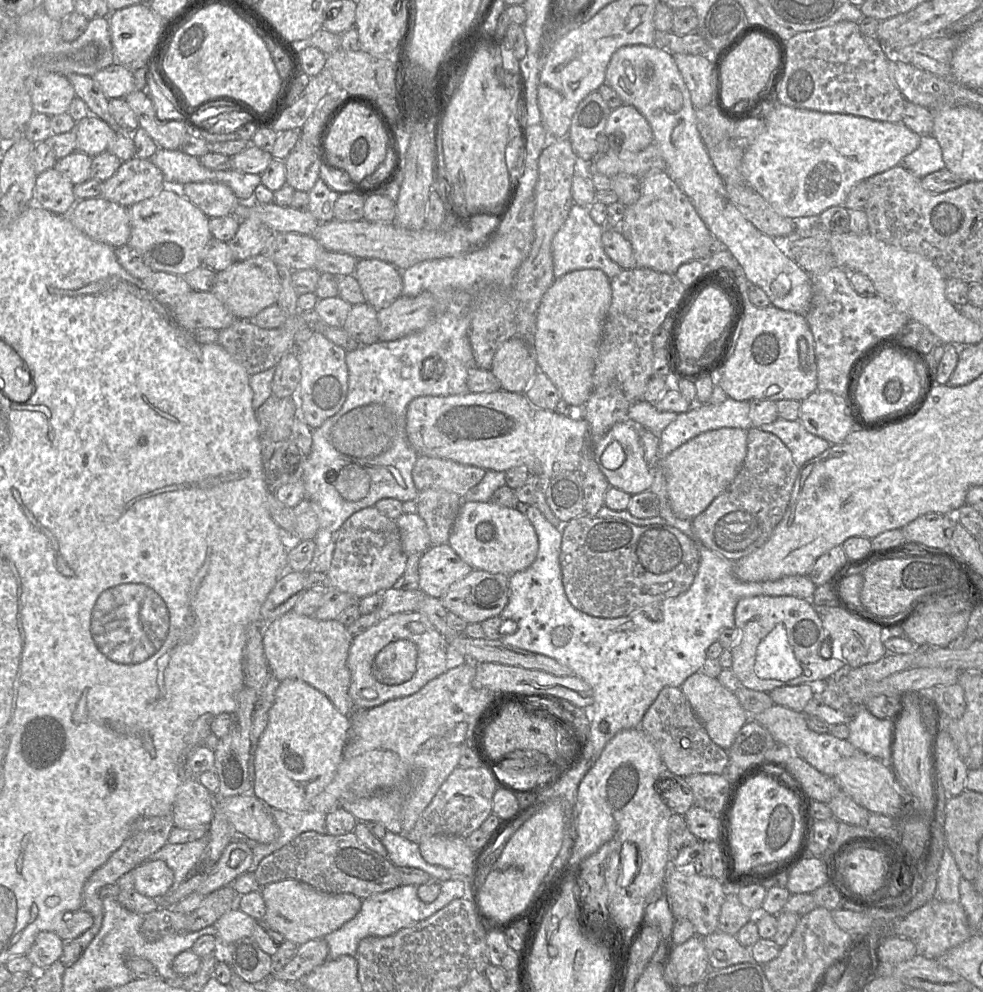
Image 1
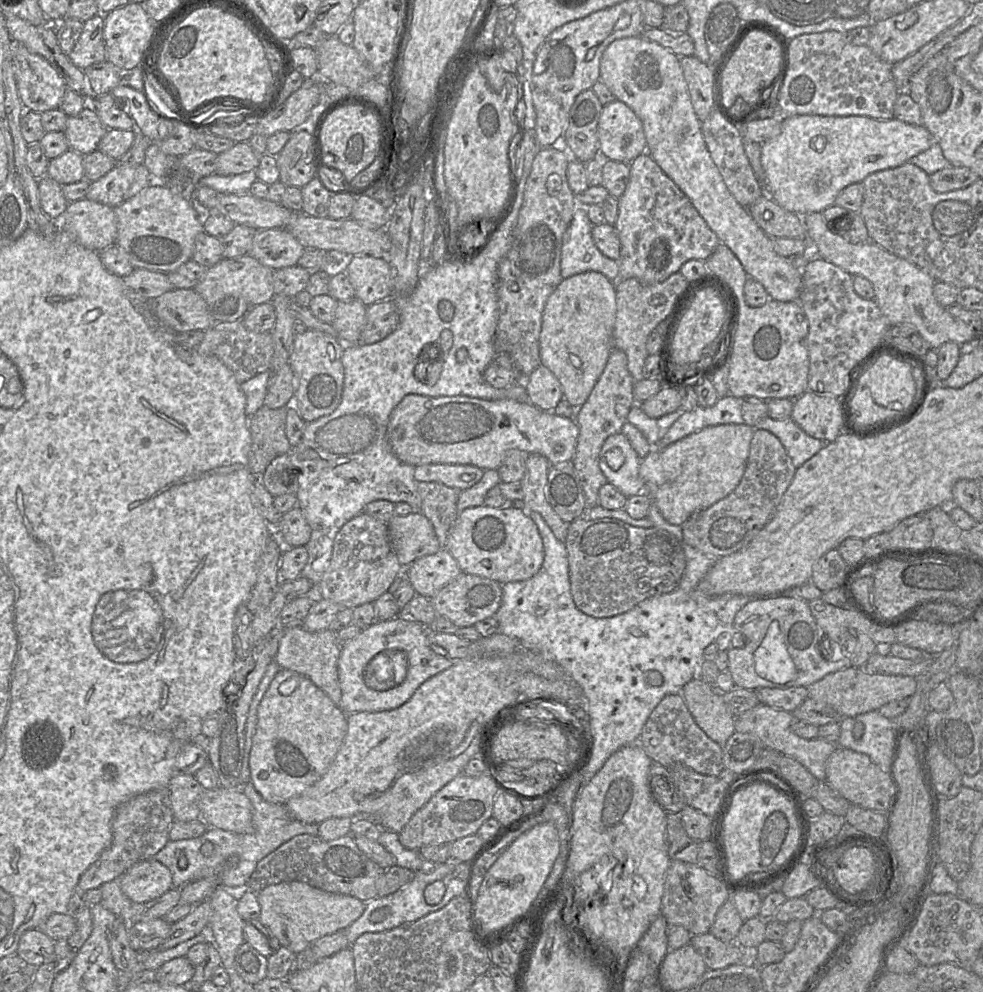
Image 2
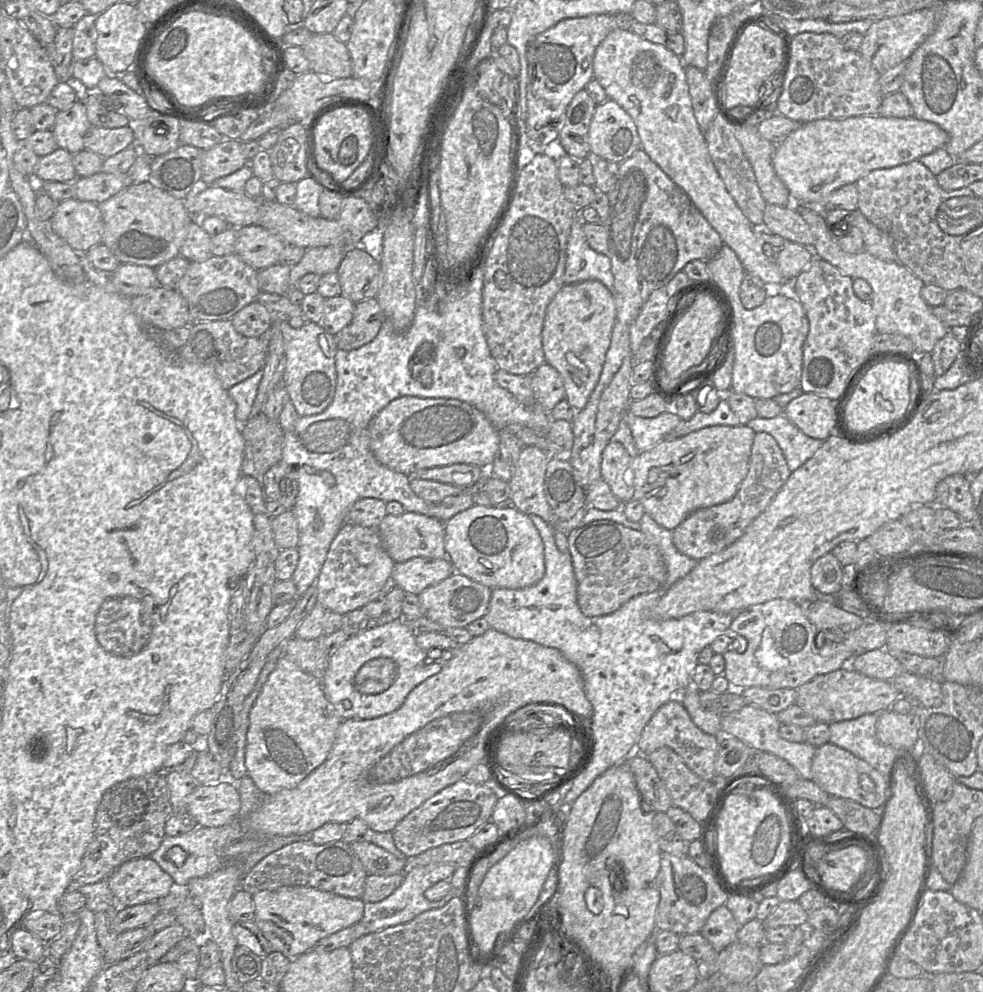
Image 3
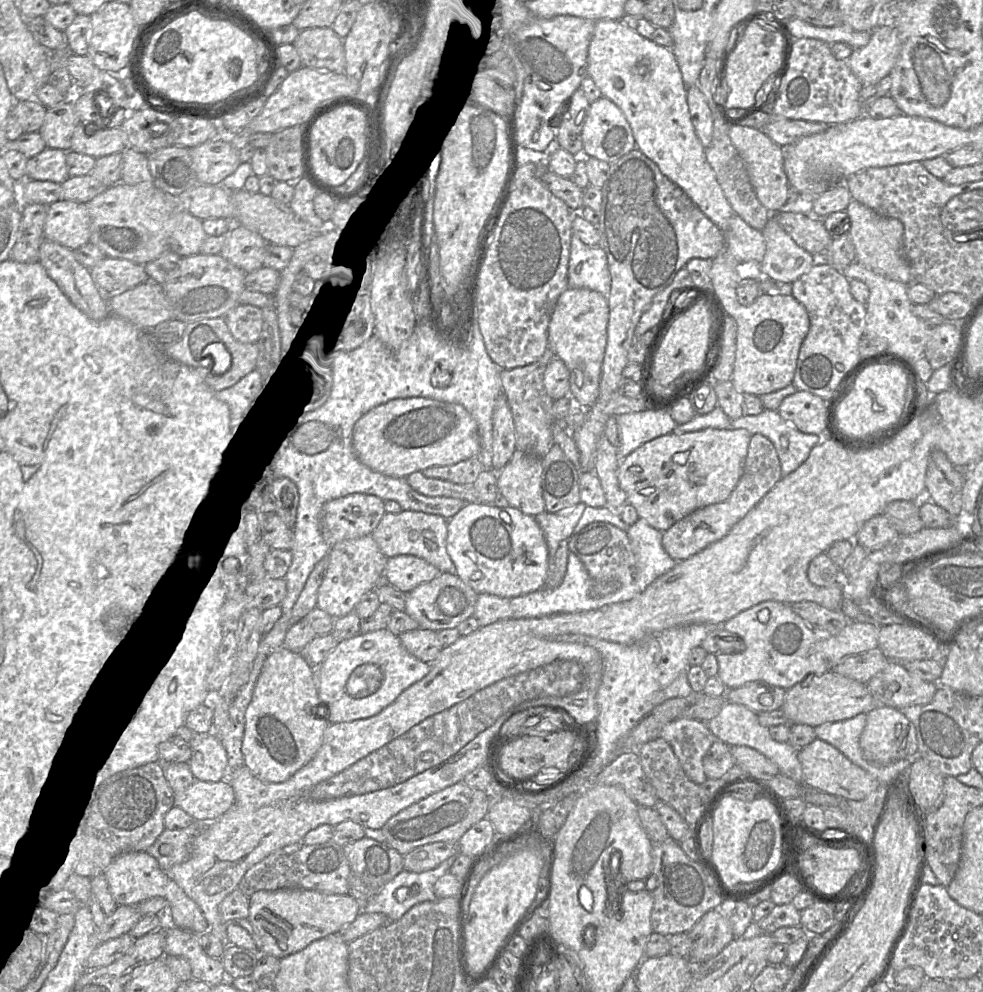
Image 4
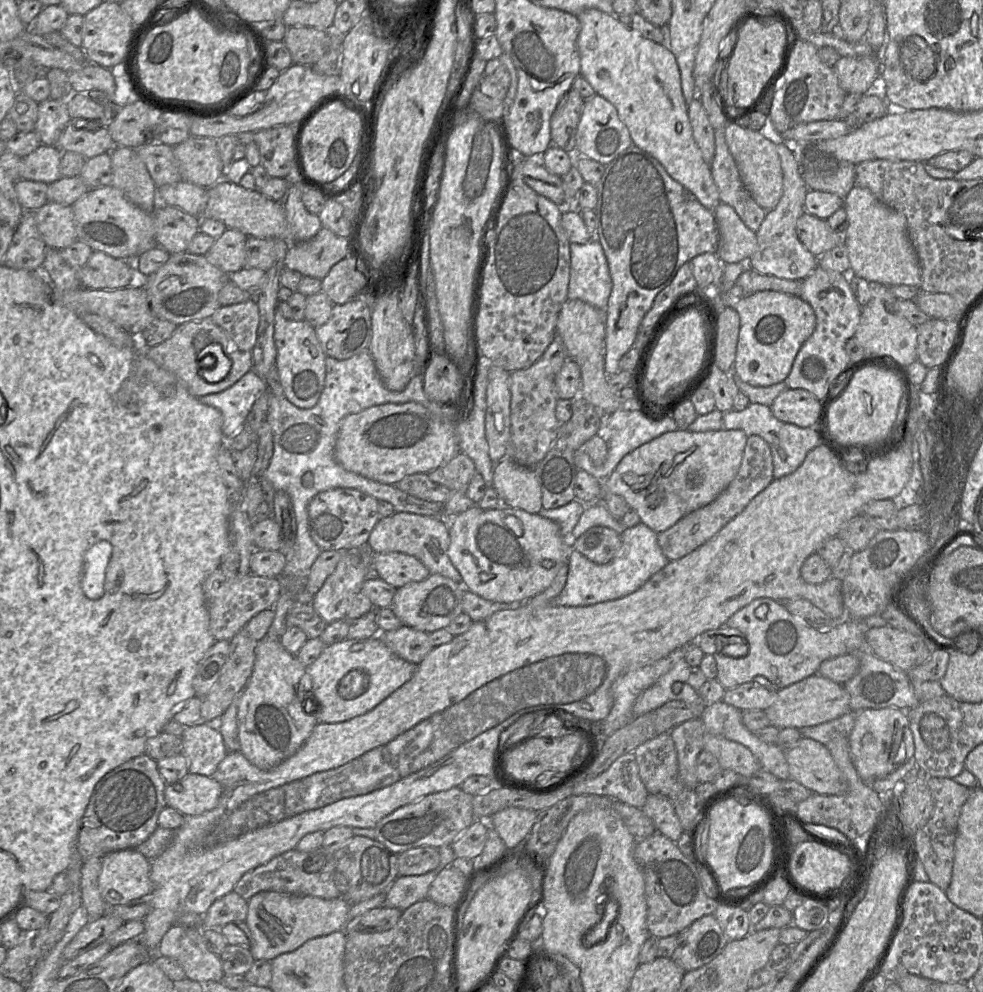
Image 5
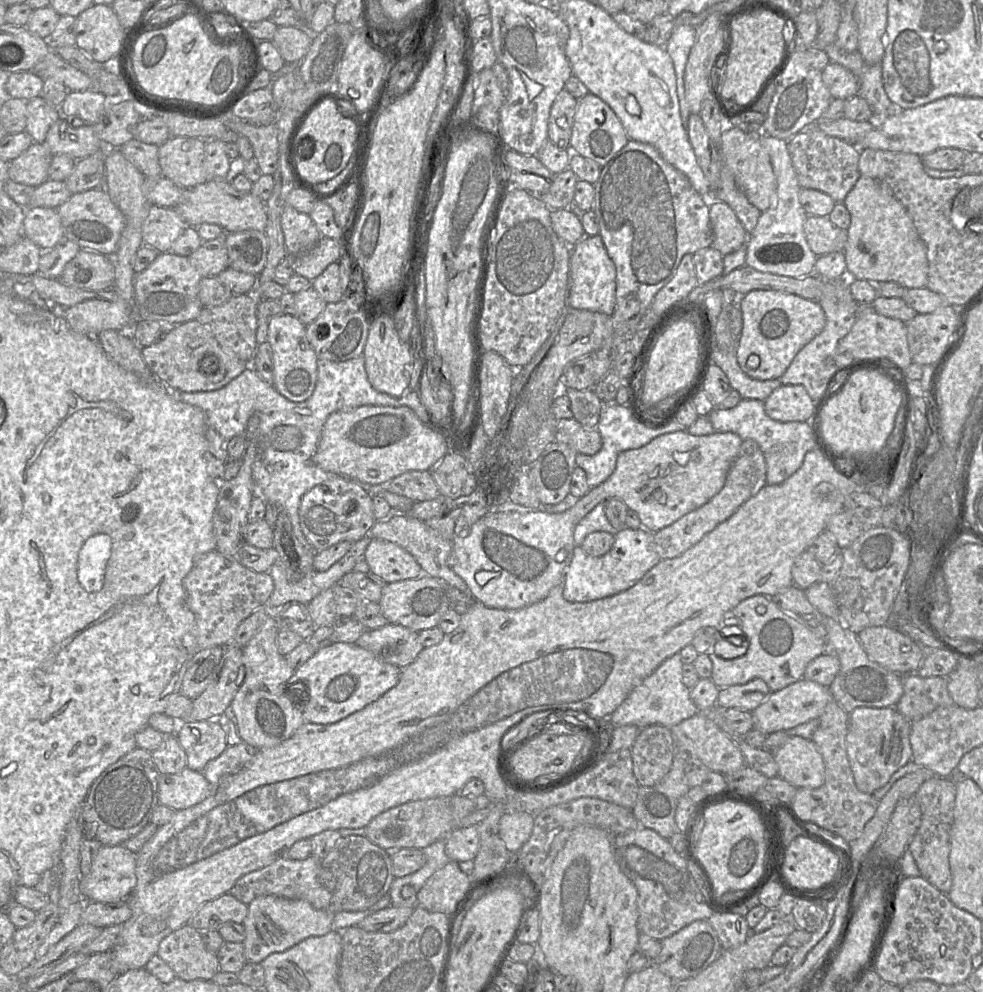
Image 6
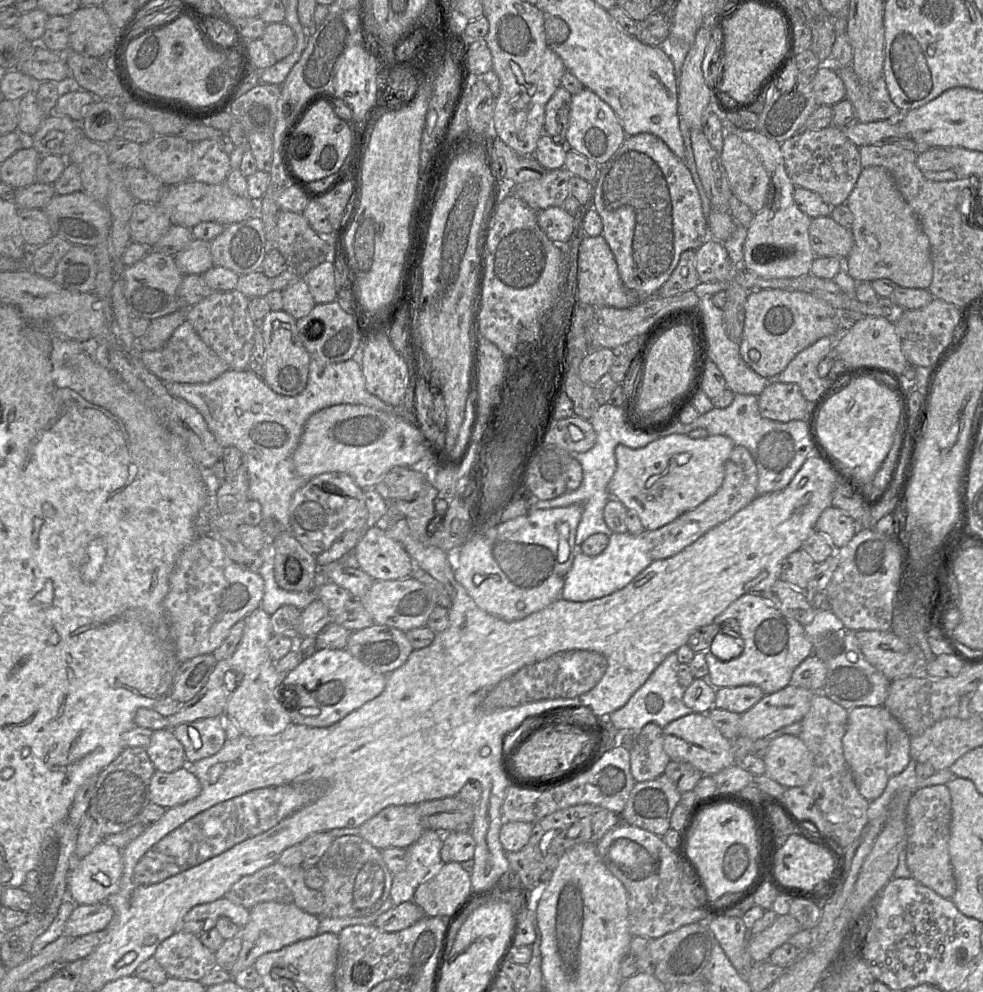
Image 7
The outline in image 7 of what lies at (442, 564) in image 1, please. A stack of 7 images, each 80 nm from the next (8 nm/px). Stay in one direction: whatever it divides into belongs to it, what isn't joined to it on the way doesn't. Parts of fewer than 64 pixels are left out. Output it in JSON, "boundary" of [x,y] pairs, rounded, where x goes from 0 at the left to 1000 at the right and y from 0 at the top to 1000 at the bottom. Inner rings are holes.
{"boundary":[[[390,527],[372,532],[357,555],[366,573],[380,585],[419,582],[420,564],[407,546],[394,539]]]}

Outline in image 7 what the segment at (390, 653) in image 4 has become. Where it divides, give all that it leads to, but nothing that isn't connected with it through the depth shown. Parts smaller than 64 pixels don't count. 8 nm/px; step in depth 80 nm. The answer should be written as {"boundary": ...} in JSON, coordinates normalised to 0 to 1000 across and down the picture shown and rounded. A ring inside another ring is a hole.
{"boundary":[[[331,653],[322,655],[318,660],[309,664],[299,675],[294,677],[282,694],[281,701],[293,715],[298,730],[315,733],[334,733],[348,726],[355,719],[366,714],[372,708],[384,703],[392,694],[394,680],[379,676],[353,654]],[[287,695],[293,696],[293,708],[286,705]]]}

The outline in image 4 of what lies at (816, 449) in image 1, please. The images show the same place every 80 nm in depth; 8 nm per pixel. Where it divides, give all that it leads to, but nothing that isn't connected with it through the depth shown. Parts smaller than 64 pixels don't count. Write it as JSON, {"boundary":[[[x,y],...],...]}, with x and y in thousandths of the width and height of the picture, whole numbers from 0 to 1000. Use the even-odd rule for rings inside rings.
{"boundary":[[[777,412],[771,418],[756,418],[745,422],[745,431],[757,431],[766,438],[775,438],[787,449],[795,468],[797,481],[809,475],[824,459],[825,454],[836,446],[837,439],[820,438],[795,420],[790,413]]]}

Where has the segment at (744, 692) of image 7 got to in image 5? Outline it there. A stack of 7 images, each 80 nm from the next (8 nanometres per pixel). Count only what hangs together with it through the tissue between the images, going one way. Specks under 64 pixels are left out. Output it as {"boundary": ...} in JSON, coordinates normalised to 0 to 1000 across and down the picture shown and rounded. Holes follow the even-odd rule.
{"boundary":[[[776,681],[740,695],[734,707],[752,716],[779,716],[790,705],[792,694]]]}

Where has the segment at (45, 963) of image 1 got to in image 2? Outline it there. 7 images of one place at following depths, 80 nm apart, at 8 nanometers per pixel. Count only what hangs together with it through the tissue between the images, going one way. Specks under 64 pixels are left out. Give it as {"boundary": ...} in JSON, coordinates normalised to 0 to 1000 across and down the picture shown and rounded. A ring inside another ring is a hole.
{"boundary":[[[39,936],[27,938],[20,945],[17,963],[27,972],[39,976],[54,968],[56,950]]]}

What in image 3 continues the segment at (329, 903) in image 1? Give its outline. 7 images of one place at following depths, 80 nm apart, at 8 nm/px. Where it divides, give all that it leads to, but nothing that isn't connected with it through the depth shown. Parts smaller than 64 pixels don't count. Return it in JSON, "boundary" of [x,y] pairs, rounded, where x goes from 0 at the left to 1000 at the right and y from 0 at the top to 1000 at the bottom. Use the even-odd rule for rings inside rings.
{"boundary":[[[288,893],[257,902],[258,929],[278,959],[299,967],[319,956],[322,950],[367,928],[371,909],[312,893]]]}

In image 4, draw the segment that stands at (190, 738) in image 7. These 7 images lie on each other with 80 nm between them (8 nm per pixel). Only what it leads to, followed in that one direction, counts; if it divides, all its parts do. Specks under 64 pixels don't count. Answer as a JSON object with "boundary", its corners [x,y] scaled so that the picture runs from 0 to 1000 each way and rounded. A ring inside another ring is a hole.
{"boundary":[[[215,739],[198,741],[194,746],[195,762],[192,774],[199,786],[222,788],[229,786],[232,765],[229,753]]]}

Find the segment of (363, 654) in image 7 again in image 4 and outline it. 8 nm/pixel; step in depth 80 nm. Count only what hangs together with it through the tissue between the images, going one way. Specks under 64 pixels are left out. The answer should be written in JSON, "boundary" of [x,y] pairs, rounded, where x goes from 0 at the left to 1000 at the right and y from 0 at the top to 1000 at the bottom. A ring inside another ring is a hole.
{"boundary":[[[425,633],[406,639],[407,646],[413,655],[430,667],[438,668],[452,649],[448,646],[445,636]]]}

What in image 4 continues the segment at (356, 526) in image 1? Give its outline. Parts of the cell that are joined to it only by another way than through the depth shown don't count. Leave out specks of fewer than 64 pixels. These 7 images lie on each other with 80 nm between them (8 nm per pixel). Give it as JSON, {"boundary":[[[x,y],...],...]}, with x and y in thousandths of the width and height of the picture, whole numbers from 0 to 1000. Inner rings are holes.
{"boundary":[[[378,539],[343,546],[336,552],[335,560],[335,571],[323,595],[322,612],[345,623],[359,617],[367,602],[384,592],[395,561],[389,557]]]}

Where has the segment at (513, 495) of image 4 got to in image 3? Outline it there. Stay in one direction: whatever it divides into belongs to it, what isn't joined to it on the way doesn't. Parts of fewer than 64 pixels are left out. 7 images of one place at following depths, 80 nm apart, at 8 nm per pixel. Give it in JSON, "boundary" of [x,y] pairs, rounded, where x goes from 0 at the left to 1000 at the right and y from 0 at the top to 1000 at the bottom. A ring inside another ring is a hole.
{"boundary":[[[532,450],[521,482],[517,485],[520,508],[536,519],[546,519],[564,531],[568,525],[562,516],[553,496],[553,482],[557,458],[546,450]]]}

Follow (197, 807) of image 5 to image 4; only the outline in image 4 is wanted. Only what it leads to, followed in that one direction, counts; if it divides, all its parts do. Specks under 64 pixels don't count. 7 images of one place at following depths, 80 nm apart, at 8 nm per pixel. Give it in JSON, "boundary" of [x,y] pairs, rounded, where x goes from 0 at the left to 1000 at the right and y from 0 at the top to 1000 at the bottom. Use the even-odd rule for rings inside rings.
{"boundary":[[[197,786],[186,798],[176,799],[177,811],[184,815],[207,834],[224,825],[237,811],[239,800],[231,786]]]}

